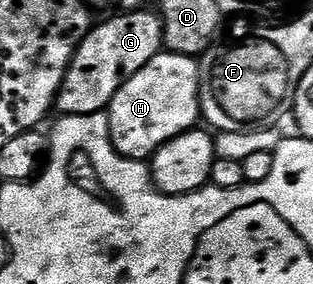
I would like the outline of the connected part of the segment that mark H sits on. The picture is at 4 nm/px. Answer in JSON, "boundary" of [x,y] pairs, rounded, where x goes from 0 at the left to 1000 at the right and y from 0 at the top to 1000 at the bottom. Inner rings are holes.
{"boundary":[[[511,180],[498,201],[476,208],[425,278],[412,278],[361,335],[351,370],[335,394],[355,451],[355,500],[383,546],[422,553],[431,567],[470,567],[530,496],[550,496],[556,482],[575,482],[626,451],[642,426],[636,380],[636,320],[642,310],[642,229],[626,204],[594,201],[575,187]]]}

